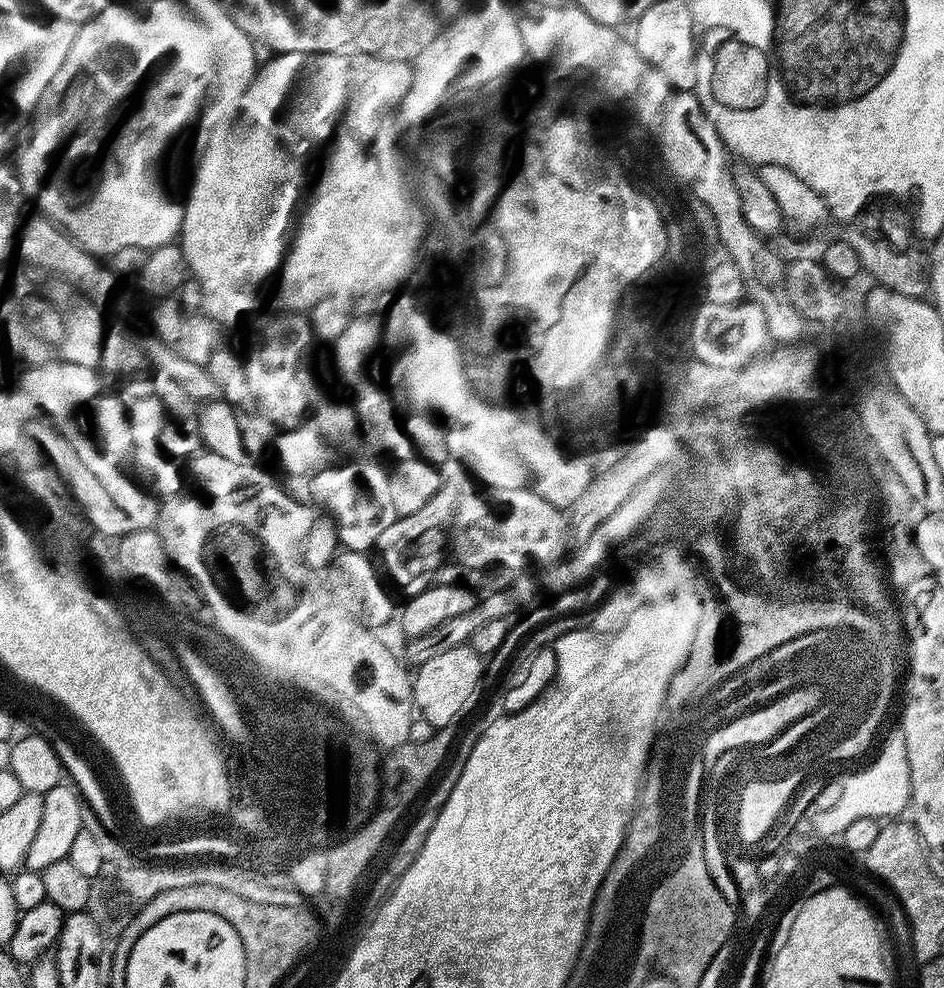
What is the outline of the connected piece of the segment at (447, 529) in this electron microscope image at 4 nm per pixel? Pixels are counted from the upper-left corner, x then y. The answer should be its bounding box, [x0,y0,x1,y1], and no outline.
[374,479,462,597]

